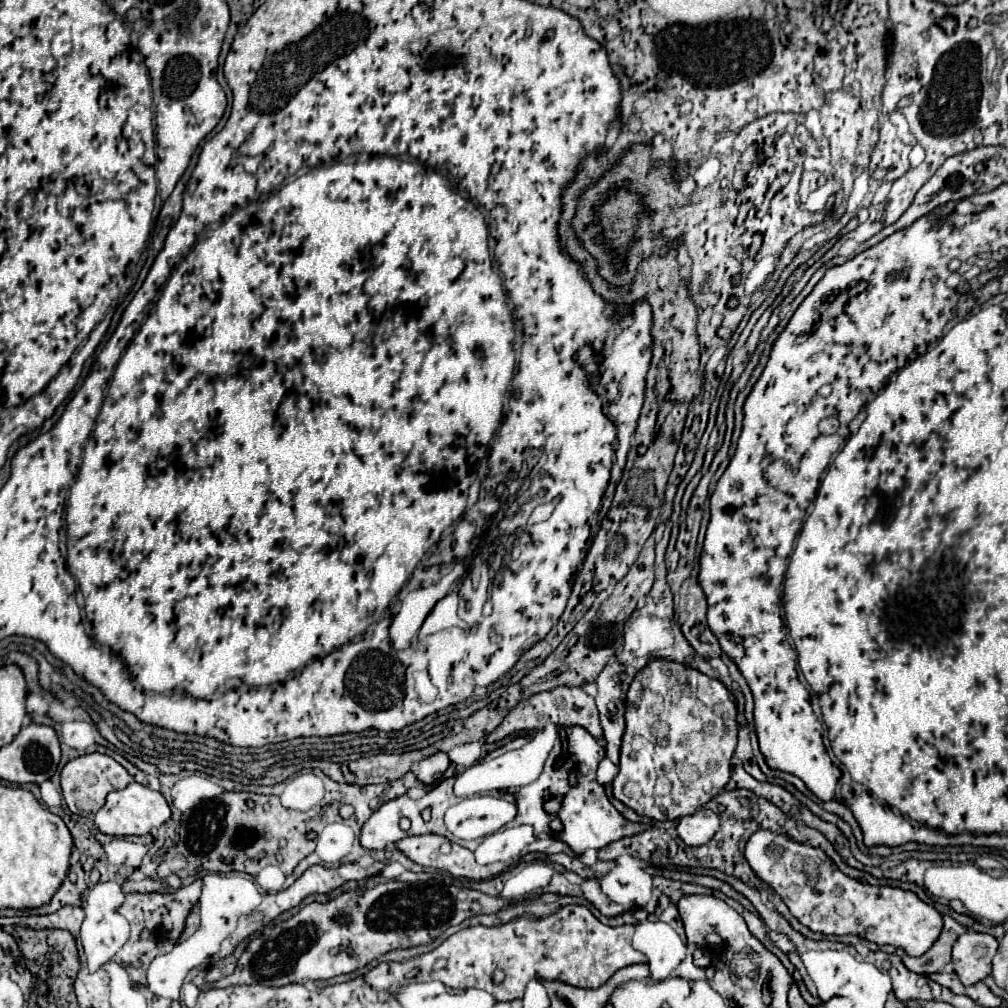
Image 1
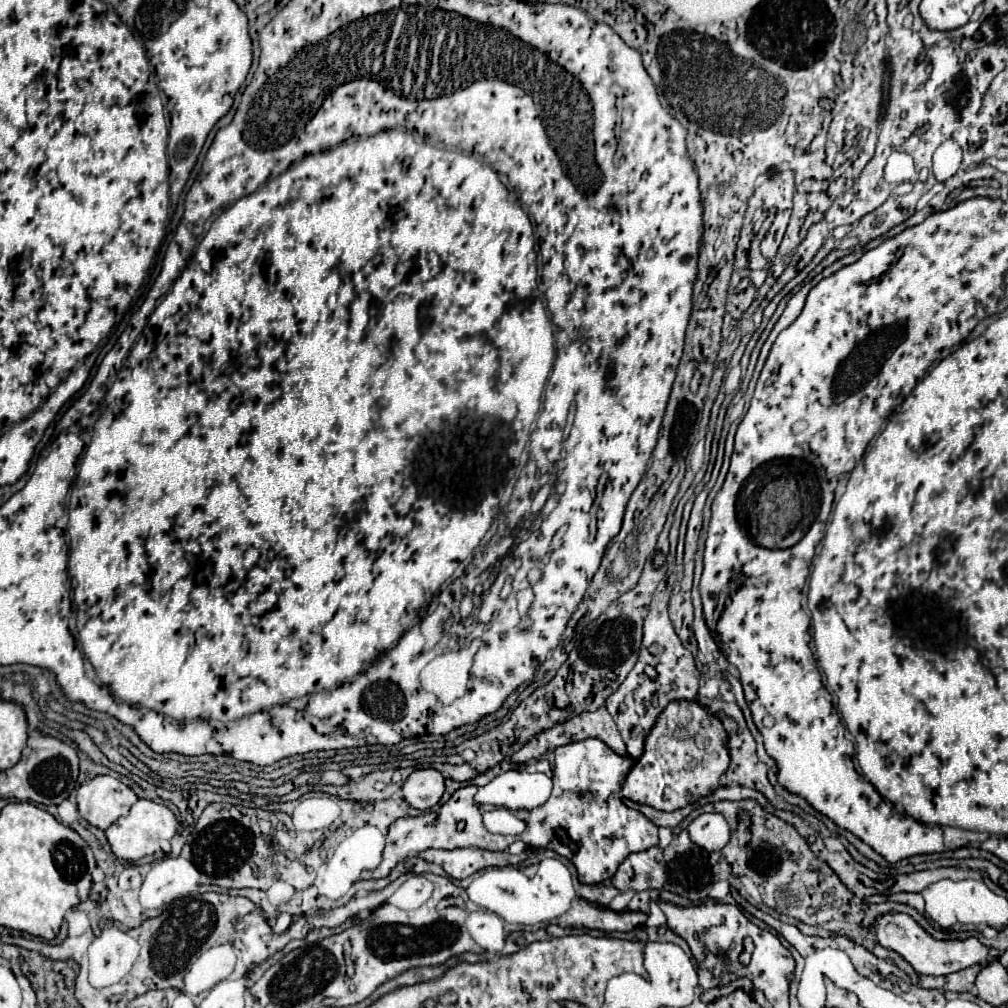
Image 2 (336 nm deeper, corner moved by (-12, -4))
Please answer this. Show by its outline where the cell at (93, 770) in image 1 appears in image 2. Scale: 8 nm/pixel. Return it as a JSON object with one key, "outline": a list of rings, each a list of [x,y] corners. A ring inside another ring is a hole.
{"outline":[[[97,776],[77,790],[81,818],[99,830],[107,830],[119,816],[125,816],[139,798],[113,776]]]}

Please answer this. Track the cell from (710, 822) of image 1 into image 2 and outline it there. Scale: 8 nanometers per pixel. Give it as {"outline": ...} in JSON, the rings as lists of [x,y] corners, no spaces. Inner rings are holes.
{"outline":[[[701,814],[689,824],[691,842],[707,852],[721,850],[731,836],[729,824],[721,814]]]}

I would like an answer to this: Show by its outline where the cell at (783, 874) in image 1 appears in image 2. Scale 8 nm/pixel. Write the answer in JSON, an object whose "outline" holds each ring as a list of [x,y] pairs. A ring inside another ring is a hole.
{"outline":[[[885,914],[885,916],[881,916],[875,922],[875,936],[877,936],[877,942],[881,946],[901,954],[915,968],[915,972],[923,974],[923,976],[947,976],[947,974],[965,970],[965,968],[975,966],[975,964],[985,966],[989,962],[989,950],[991,948],[983,946],[977,938],[935,940],[907,914]]]}

